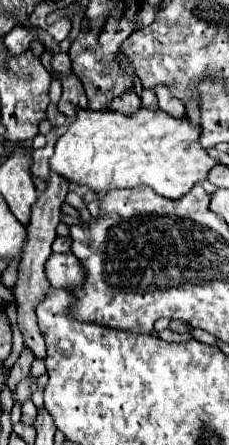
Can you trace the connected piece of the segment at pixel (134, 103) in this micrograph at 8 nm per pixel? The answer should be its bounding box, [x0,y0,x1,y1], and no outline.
[111,91,141,115]

